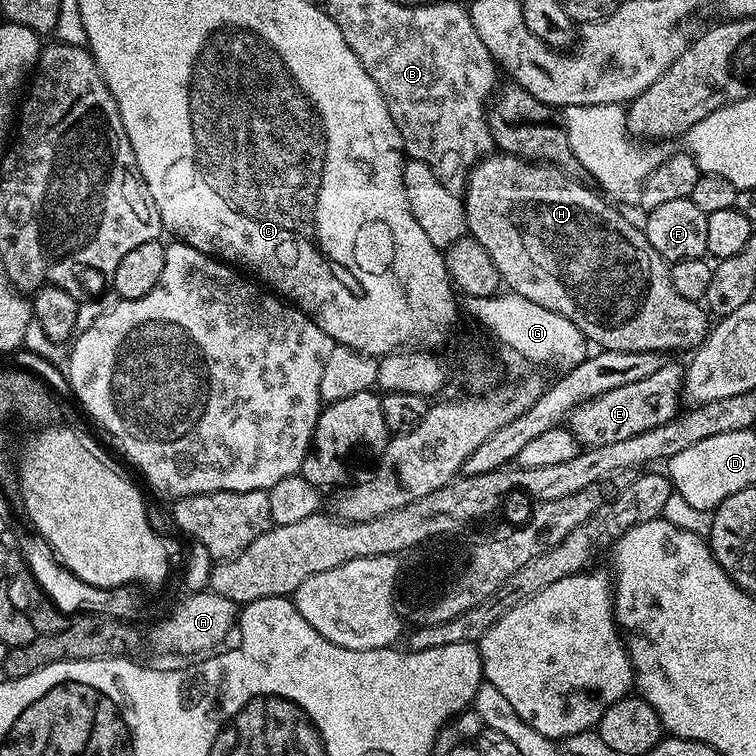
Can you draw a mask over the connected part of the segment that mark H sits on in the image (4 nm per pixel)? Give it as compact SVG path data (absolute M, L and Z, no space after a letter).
M489 154L479 160L472 168L471 174L468 175L468 184L462 193L468 235L480 242L487 254L490 254L491 261L498 268L503 287L507 291L522 294L522 298L530 298L530 302L538 302L538 306L546 306L546 310L554 310L554 314L562 314L562 318L570 318L570 322L579 326L588 341L597 349L606 352L618 350L619 352L669 354L668 352L686 351L685 353L687 353L689 350L699 348L706 335L706 328L700 325L701 305L690 298L682 298L682 294L678 294L678 290L674 290L674 282L670 282L670 264L647 241L643 227L639 223L637 225L631 224L616 209L619 207L615 203L605 199L595 187L589 186L587 188L582 181L575 180L576 178L575 175L565 172L563 168L556 168L553 164L541 164L523 160L521 156L507 154Z

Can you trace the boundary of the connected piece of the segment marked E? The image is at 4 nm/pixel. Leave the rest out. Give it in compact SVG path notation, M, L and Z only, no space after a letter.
M665 362L654 374L647 375L638 382L618 386L618 390L609 390L575 408L570 417L570 429L579 443L589 448L606 446L610 442L623 442L625 438L634 438L634 434L654 430L654 426L662 426L676 419L681 411L683 391L684 368Z

